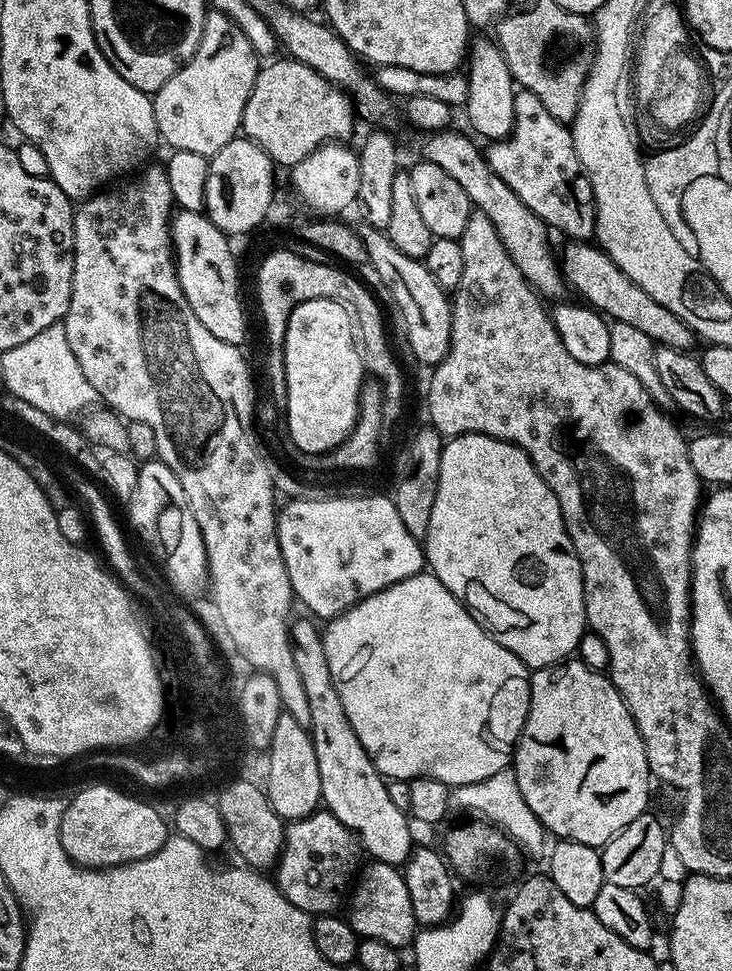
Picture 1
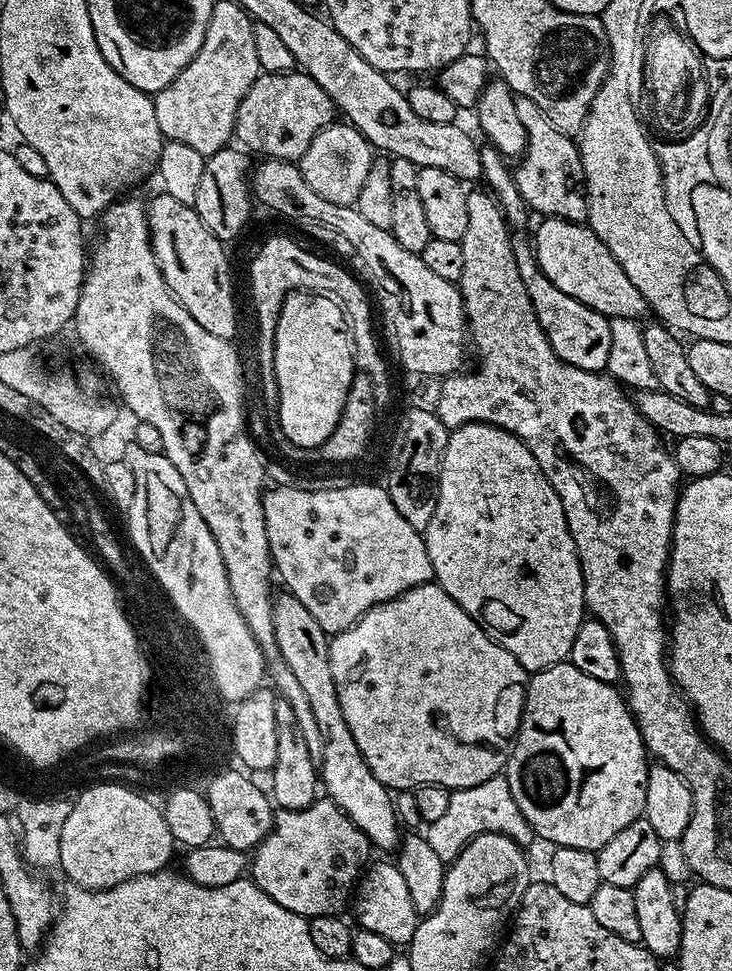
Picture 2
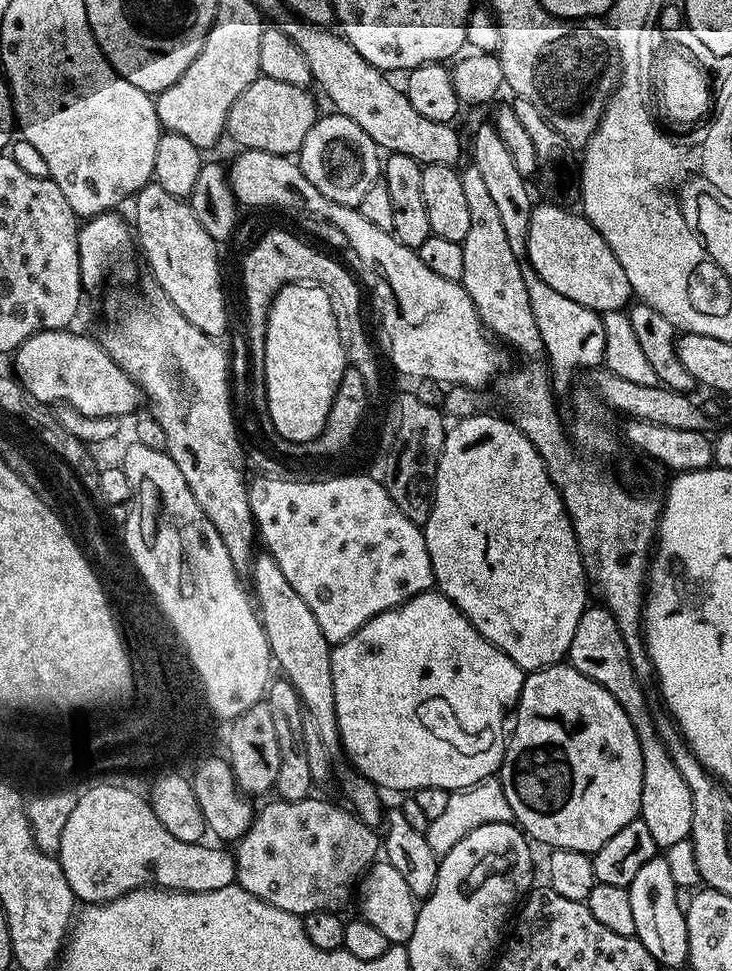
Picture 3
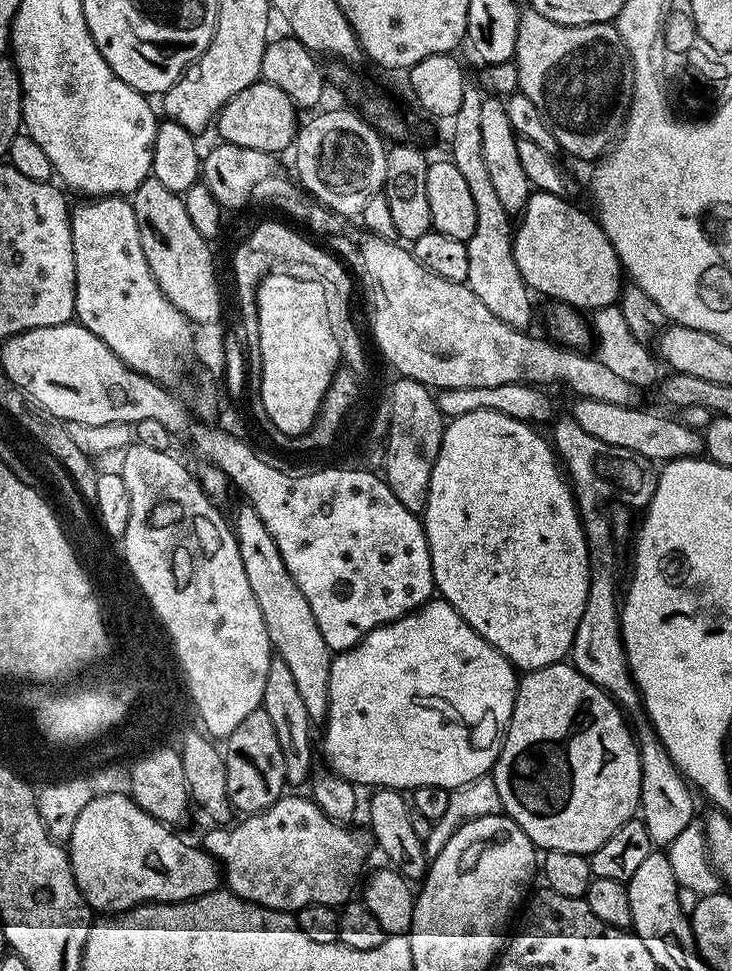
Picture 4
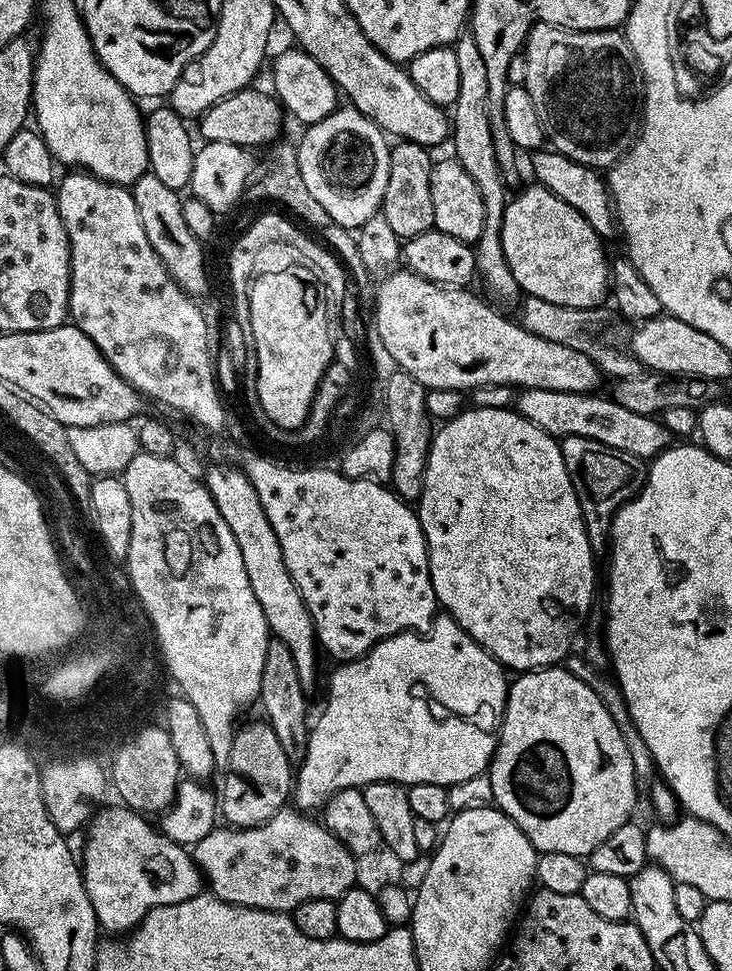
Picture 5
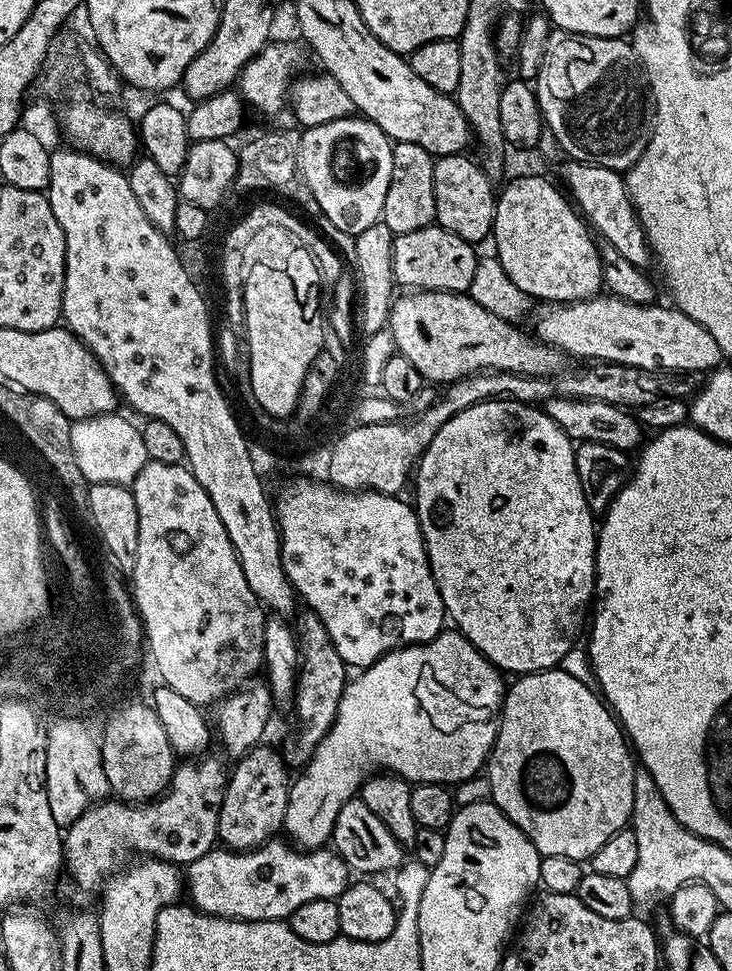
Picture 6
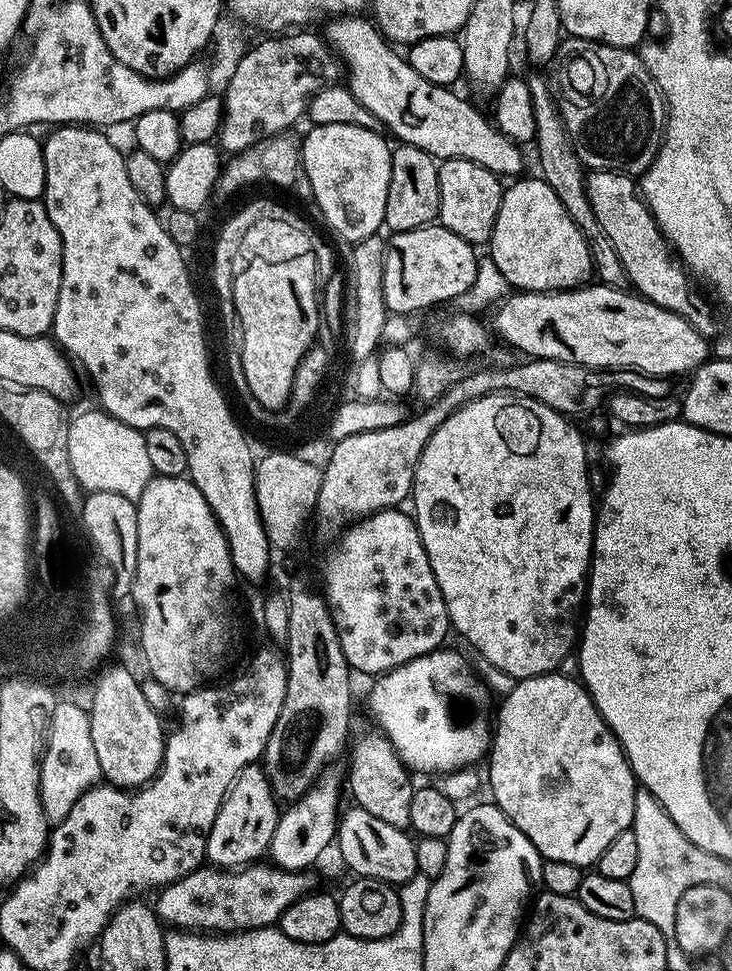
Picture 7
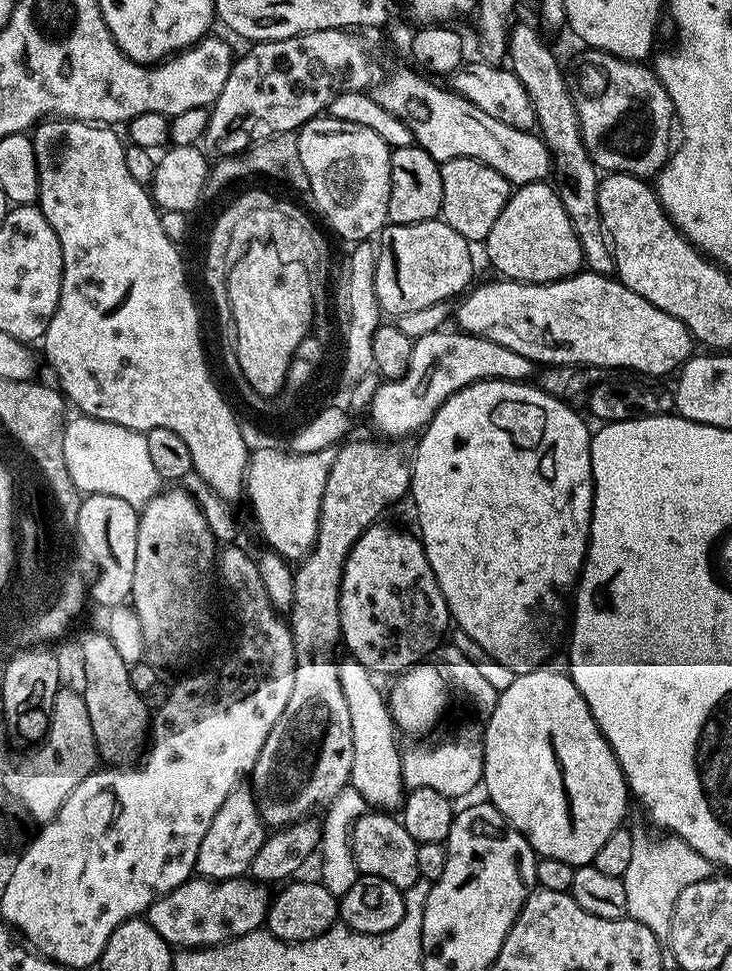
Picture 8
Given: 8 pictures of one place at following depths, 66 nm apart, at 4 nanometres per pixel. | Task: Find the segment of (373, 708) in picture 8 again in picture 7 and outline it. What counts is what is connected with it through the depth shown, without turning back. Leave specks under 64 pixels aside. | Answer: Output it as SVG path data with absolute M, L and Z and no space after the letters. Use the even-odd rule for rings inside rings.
M379 730L373 732L360 732L351 737L350 752L352 748L352 761L346 768L346 788L352 791L355 807L367 810L387 822L389 826L407 829L410 822L410 798L414 798L416 788L412 779L413 773L400 761L394 746Z

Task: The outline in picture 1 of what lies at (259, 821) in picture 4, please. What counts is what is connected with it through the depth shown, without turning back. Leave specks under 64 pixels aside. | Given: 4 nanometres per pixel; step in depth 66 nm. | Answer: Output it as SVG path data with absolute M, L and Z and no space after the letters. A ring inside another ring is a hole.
M311 812L306 818L291 821L284 829L284 848L280 851L280 859L274 865L275 887L279 888L281 896L288 899L288 903L298 906L299 912L311 914L313 917L327 916L335 913L339 904L341 907L345 903L362 867L360 856L362 857L362 849L356 833L342 826L342 822L338 822L332 812Z

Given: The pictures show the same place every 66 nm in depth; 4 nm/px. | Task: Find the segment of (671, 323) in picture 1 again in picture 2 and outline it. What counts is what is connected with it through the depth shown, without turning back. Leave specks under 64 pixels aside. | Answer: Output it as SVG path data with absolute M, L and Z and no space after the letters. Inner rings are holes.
M544 218L539 222L541 224L536 228L536 236L534 234L536 260L546 278L558 290L610 320L639 321L640 316L649 315L648 303L646 298L642 298L638 286L626 278L626 270L618 266L614 254L610 254L602 238L598 238L598 234L594 234L587 223L555 218Z

